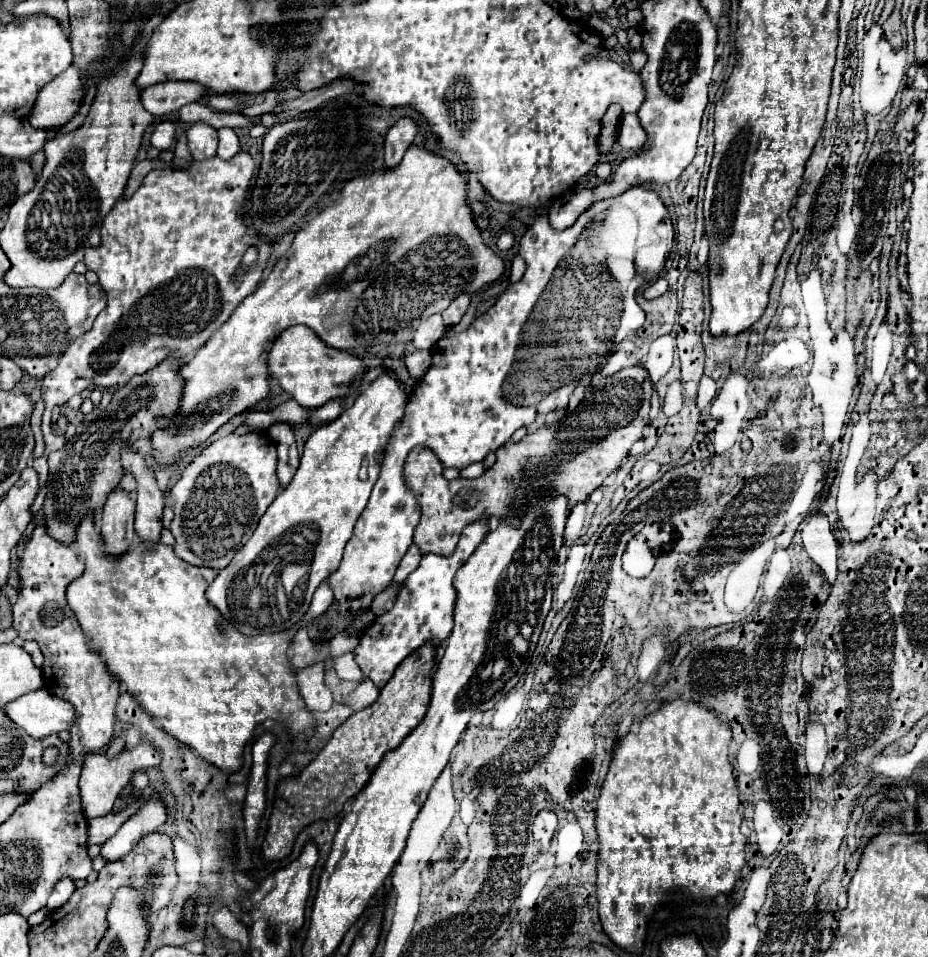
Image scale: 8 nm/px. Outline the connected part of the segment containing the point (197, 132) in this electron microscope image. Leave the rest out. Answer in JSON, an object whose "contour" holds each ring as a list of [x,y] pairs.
{"contour":[[[193,123],[187,129],[187,143],[193,161],[211,159],[217,155],[217,129],[207,123]]]}

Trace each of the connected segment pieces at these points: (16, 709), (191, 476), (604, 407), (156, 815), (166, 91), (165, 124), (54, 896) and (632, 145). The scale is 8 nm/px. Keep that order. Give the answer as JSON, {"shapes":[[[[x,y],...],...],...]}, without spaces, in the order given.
{"shapes":[[[[37,689],[3,705],[5,715],[33,737],[67,731],[75,721],[75,711],[63,699],[55,699],[47,689]]],[[[247,433],[247,435],[227,435],[213,445],[205,447],[201,455],[193,459],[193,463],[183,471],[183,477],[173,487],[171,495],[175,497],[175,519],[171,523],[171,533],[177,539],[175,555],[187,561],[189,565],[223,569],[231,563],[235,553],[249,541],[253,535],[261,515],[277,497],[281,489],[277,479],[277,449],[269,435]]],[[[627,367],[611,377],[603,377],[591,385],[589,393],[577,405],[577,409],[573,409],[573,411],[567,409],[561,421],[551,423],[551,425],[541,425],[535,433],[525,435],[517,443],[507,441],[503,447],[499,447],[495,465],[491,469],[487,469],[481,477],[469,479],[469,481],[467,479],[447,481],[441,473],[443,469],[441,469],[439,457],[433,455],[433,451],[429,447],[417,445],[405,461],[405,479],[407,479],[407,485],[411,487],[411,491],[415,493],[417,501],[421,505],[421,513],[423,513],[421,521],[415,529],[415,541],[417,541],[417,547],[421,549],[421,553],[435,553],[435,555],[449,557],[449,555],[453,555],[453,551],[457,547],[463,527],[467,527],[469,523],[475,523],[483,517],[485,519],[491,519],[491,517],[505,519],[507,517],[511,521],[513,519],[511,501],[515,499],[515,489],[519,487],[523,477],[527,477],[527,479],[531,477],[529,487],[533,487],[535,493],[549,491],[555,497],[565,495],[569,501],[575,501],[575,503],[587,501],[589,495],[603,485],[607,475],[613,473],[615,469],[619,469],[623,459],[629,455],[629,449],[633,447],[633,443],[643,437],[643,429],[647,425],[647,417],[649,417],[649,409],[651,409],[651,395],[653,395],[653,385],[649,381],[649,375],[641,367]]],[[[151,797],[149,801],[143,803],[143,807],[131,819],[127,819],[121,825],[121,829],[111,839],[103,843],[101,855],[107,861],[121,859],[123,855],[127,855],[127,851],[131,851],[131,847],[135,847],[139,839],[143,839],[143,835],[159,831],[159,827],[165,821],[167,821],[167,807],[163,799]]],[[[165,81],[141,91],[141,103],[145,109],[155,115],[163,117],[169,113],[179,111],[183,105],[199,101],[207,89],[201,83],[191,81]]],[[[163,119],[155,125],[151,135],[151,145],[157,149],[171,149],[175,141],[175,123],[171,119]]],[[[61,879],[61,881],[55,885],[55,889],[53,889],[53,893],[51,893],[51,897],[49,897],[47,901],[46,908],[48,913],[52,913],[53,909],[65,905],[65,903],[69,901],[69,897],[73,895],[73,891],[75,891],[75,881],[71,881],[71,879]]],[[[623,115],[617,143],[629,151],[639,151],[639,147],[643,147],[645,141],[647,141],[647,133],[643,131],[637,115]]]]}

